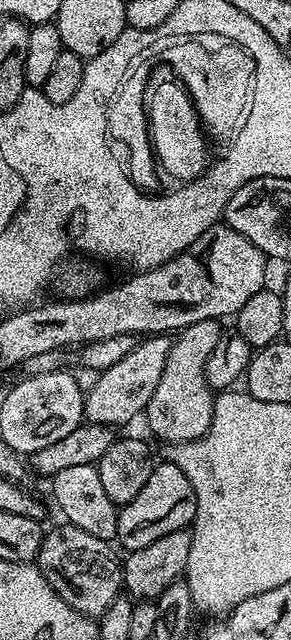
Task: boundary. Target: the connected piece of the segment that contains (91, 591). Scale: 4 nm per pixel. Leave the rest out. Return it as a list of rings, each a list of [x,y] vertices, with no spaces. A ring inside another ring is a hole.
[[[60,524],[41,539],[41,547],[35,559],[46,580],[75,608],[75,612],[99,619],[114,599],[122,593],[122,563],[113,555],[110,543],[90,536],[83,528]]]

